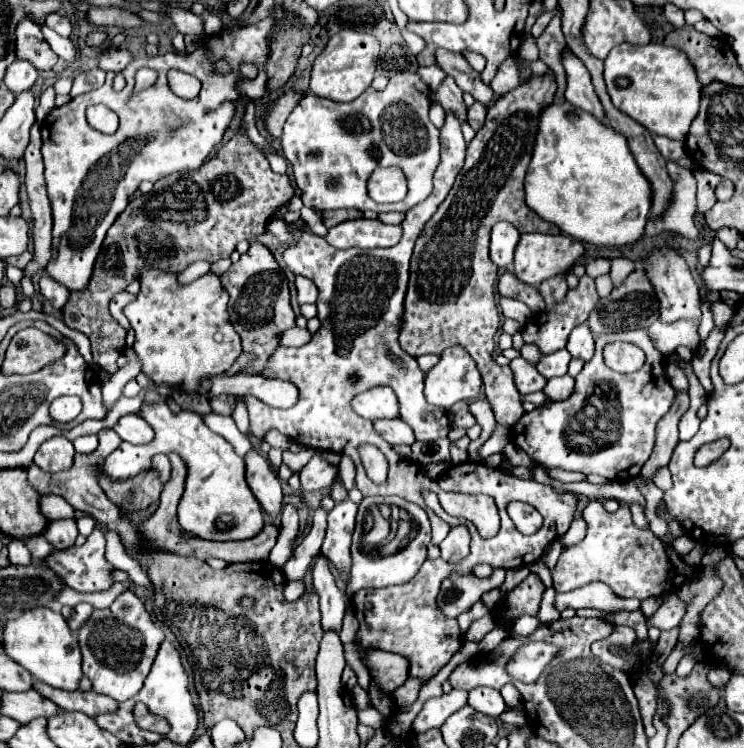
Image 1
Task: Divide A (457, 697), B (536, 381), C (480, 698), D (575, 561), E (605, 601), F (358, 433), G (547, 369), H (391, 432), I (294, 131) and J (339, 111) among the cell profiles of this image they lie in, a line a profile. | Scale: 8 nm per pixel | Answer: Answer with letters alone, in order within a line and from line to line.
A
B
C
D
E
F
G
H
I J

